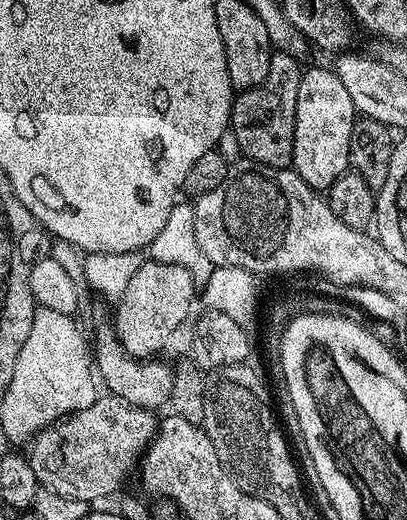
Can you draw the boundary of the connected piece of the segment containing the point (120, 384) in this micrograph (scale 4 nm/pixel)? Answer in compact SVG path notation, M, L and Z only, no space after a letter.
M100 306L94 309L95 340L92 345L93 363L105 388L111 395L121 398L126 403L138 408L158 410L171 399L175 373L159 360L139 360L128 354L118 342L115 325Z

